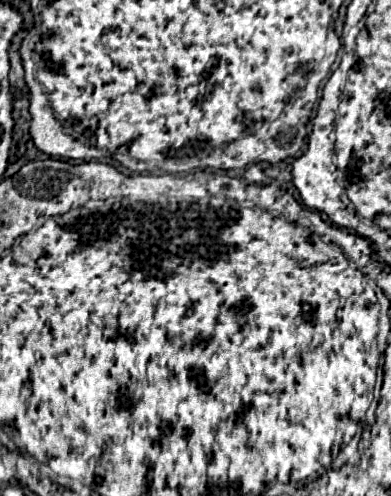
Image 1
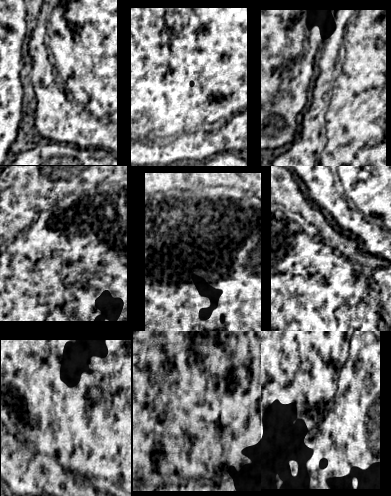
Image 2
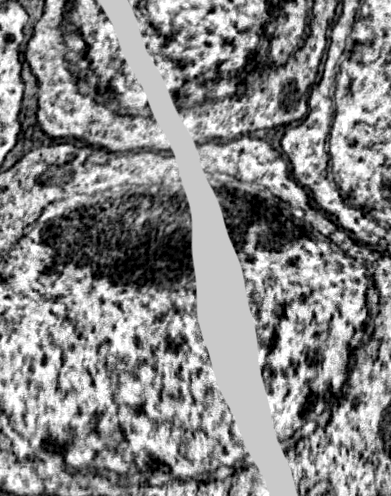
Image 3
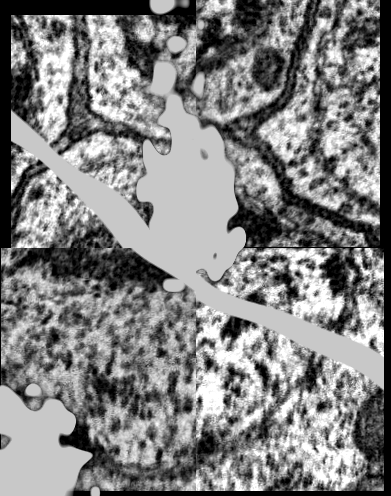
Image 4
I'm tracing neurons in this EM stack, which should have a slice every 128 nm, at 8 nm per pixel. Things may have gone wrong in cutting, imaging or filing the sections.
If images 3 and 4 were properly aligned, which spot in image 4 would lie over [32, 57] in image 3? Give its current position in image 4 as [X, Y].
[75, 44]

